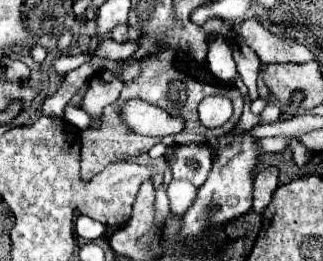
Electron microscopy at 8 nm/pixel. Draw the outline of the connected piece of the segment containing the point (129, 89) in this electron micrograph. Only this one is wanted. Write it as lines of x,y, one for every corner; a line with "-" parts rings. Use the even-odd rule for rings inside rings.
160,52
156,56
148,56
144,60
140,60
140,74
136,80
132,82
126,82
124,88
122,88
122,94
120,96
134,96
134,98
140,98
140,100
146,100
148,104
154,104
154,106
160,106
162,110
166,110
170,116
180,116
184,118
184,130
178,132
178,134
186,134
186,144
190,142
196,142
196,144
212,144
218,136
230,132
234,128
234,124
238,122
238,118
241,117
244,108
244,96
242,92
236,88
236,86
214,86
214,84
202,84
202,82
196,82
188,76
184,76
182,72
178,72
174,66
172,66
172,60
174,60
174,52
-
206,96
226,96
230,98
233,104
233,115
224,126
220,128
206,128
200,124
198,120
198,112
196,112
196,106
200,100
204,100

